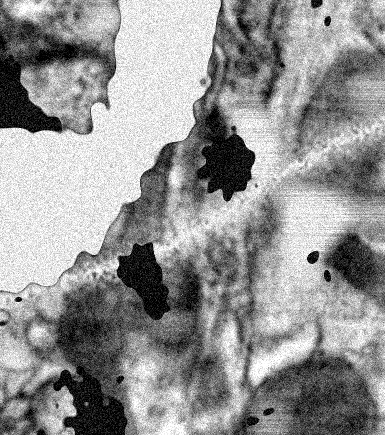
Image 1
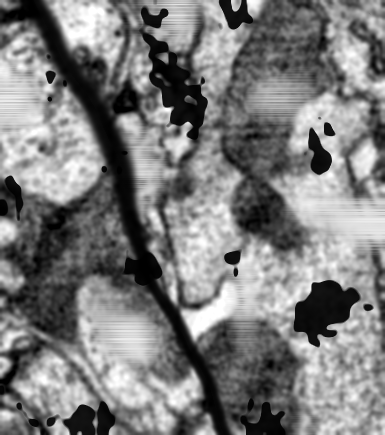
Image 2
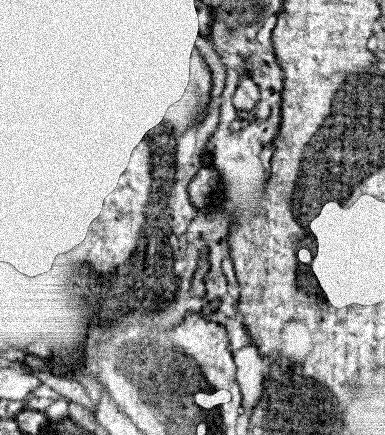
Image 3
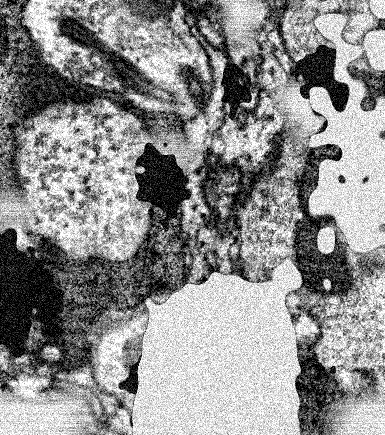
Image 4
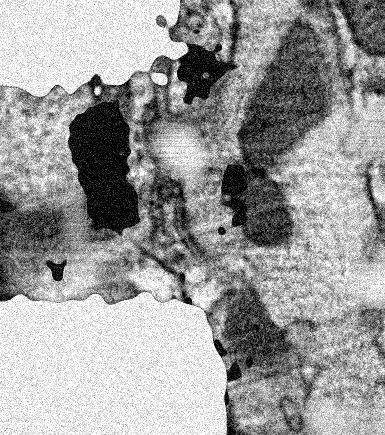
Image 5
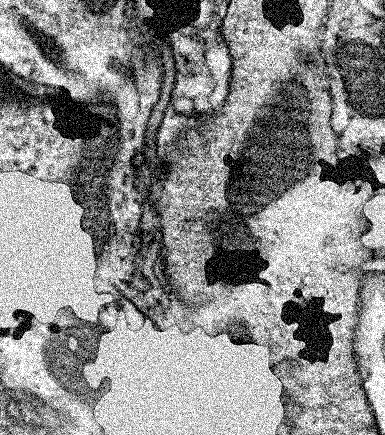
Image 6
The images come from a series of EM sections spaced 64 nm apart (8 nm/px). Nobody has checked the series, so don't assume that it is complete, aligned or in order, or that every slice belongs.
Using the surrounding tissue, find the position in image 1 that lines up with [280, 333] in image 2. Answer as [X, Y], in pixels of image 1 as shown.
[355, 369]

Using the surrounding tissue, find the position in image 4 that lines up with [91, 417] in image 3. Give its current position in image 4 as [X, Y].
[104, 417]

